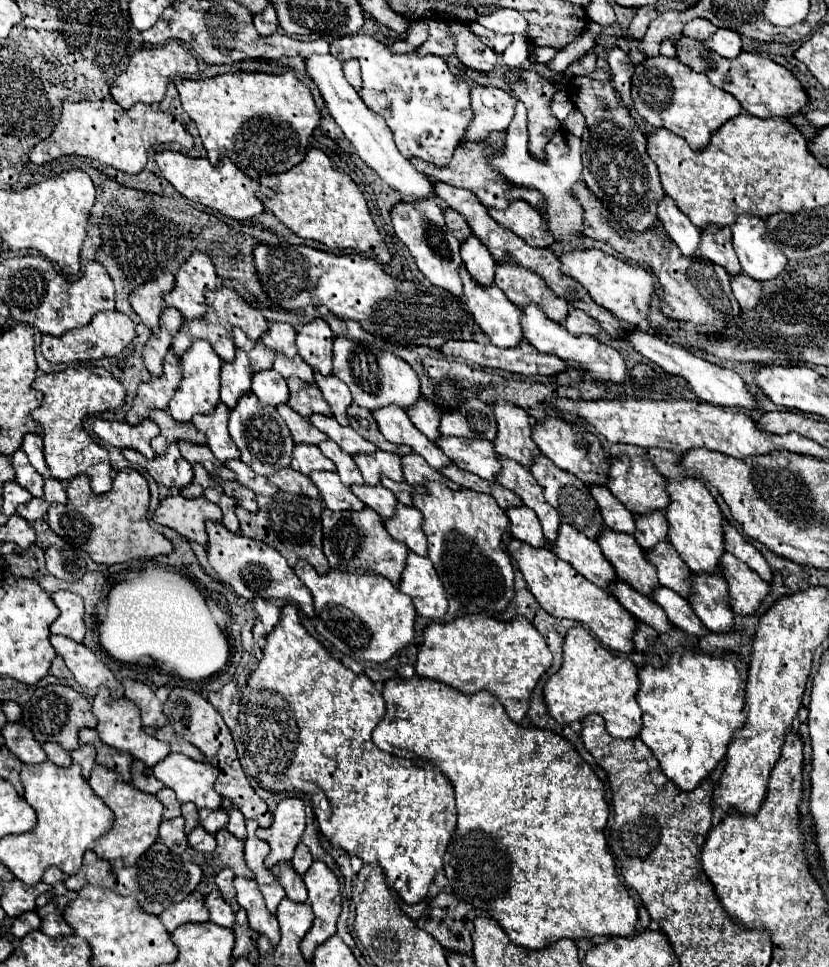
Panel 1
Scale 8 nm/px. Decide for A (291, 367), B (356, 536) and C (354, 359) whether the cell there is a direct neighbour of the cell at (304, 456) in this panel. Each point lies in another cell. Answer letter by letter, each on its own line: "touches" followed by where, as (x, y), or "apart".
A: apart
B: apart
C: apart

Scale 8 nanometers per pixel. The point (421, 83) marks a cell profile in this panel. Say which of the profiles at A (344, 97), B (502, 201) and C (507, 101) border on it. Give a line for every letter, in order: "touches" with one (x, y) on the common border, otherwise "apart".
A: touches (386, 124)
B: touches (436, 163)
C: touches (473, 114)

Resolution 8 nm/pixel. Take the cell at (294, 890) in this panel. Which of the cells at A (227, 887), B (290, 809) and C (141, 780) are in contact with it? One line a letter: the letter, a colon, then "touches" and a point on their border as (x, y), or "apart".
A: apart
B: touches (280, 861)
C: apart

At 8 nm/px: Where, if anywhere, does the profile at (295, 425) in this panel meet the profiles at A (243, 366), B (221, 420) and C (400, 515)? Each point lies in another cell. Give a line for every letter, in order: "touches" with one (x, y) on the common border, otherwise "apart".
A: apart
B: apart
C: apart

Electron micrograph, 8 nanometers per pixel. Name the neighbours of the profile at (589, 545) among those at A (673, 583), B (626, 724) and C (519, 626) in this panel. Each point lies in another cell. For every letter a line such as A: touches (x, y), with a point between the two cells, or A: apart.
A: apart
B: apart
C: apart

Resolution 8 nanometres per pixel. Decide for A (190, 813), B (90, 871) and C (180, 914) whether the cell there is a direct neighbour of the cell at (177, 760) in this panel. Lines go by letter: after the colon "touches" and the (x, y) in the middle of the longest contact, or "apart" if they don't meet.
A: touches (192, 802)
B: apart
C: apart

